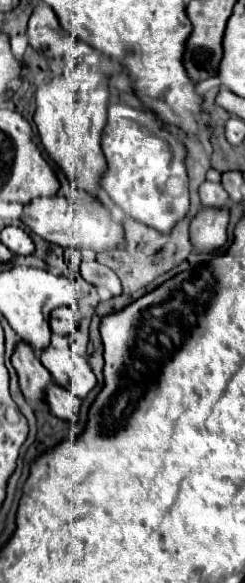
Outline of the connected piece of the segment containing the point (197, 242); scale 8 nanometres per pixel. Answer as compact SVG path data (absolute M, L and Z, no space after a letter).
M203 207L189 227L191 245L197 253L211 253L219 249L227 241L227 223L229 223L229 209L209 209Z

